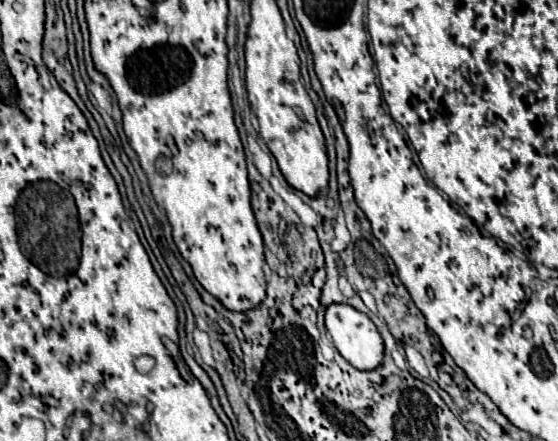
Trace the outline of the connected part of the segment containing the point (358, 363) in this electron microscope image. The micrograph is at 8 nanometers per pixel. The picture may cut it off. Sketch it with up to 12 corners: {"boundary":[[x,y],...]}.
{"boundary":[[331,304],[325,326],[357,370],[383,364],[383,338],[367,314]]}

